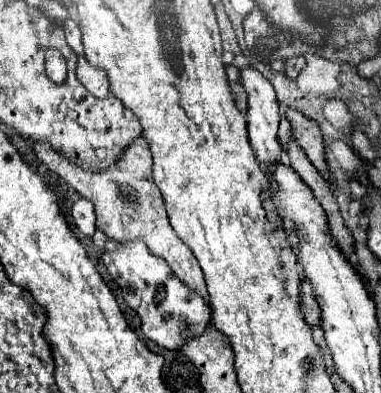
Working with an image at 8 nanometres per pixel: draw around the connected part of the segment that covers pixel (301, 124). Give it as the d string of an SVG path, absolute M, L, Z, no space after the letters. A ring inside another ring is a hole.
M287 109L285 117L291 123L291 133L293 133L293 139L297 141L297 145L305 151L305 155L319 169L319 173L323 173L327 177L325 155L323 155L323 135L321 135L319 125L295 109Z

